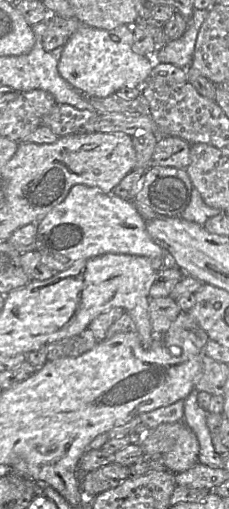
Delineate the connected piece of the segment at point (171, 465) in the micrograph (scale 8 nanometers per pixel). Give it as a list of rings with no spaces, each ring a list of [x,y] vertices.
[[[183,427],[172,448],[164,454],[165,468],[172,473],[184,472],[199,462],[199,442],[194,432]]]

